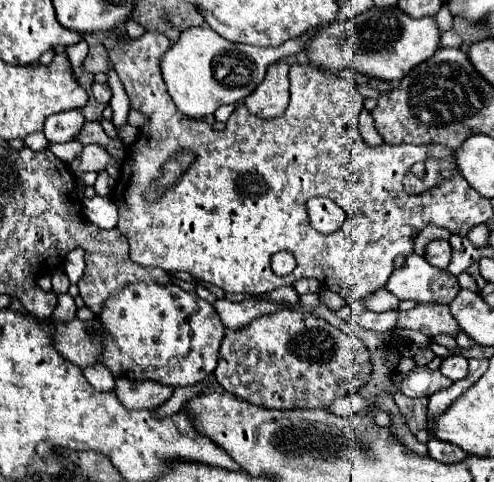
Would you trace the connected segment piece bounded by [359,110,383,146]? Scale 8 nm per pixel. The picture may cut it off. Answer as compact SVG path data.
M363 110L363 112L359 114L359 130L361 130L361 136L363 136L363 140L365 140L367 144L375 146L375 144L381 144L381 142L383 142L383 138L375 132L373 118L371 118L371 114L369 114L367 110Z

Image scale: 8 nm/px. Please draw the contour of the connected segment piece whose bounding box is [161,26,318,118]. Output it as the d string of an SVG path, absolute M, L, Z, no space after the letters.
M209 26L187 28L161 58L161 72L169 96L173 98L177 110L191 118L205 118L223 104L237 104L263 82L265 70L271 62L301 52L309 36L317 29L318 27L312 28L307 34L293 38L277 48L257 48L249 44L229 42Z

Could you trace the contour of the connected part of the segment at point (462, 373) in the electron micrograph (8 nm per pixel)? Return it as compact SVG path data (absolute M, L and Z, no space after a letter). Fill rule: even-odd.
M449 356L441 362L441 372L449 380L463 380L467 376L467 358L463 356Z

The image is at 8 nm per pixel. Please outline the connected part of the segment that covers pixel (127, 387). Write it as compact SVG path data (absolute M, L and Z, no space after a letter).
M117 378L115 392L121 400L121 404L129 410L151 410L163 406L171 394L173 388L165 384L155 384L153 380L127 380Z

